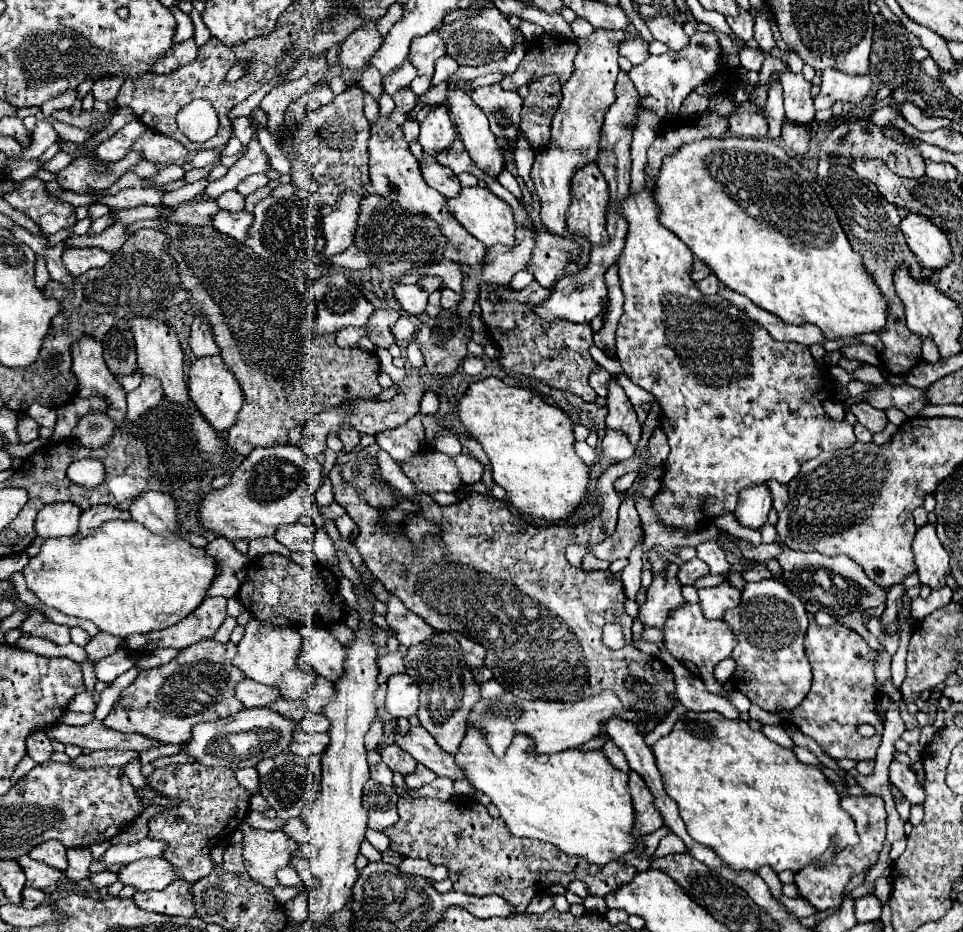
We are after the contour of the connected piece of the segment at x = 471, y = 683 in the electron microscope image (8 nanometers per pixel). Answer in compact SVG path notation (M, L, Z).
M435 632L425 642L411 646L405 656L405 674L411 676L421 690L421 704L417 710L421 726L433 734L433 738L445 752L453 754L461 744L461 736L467 728L467 716L479 700L481 692L471 674L471 668L465 664L457 638L451 632Z

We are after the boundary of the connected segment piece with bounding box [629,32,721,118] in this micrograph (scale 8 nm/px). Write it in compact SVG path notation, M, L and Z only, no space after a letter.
M693 34L691 44L683 48L683 52L673 52L669 50L667 54L661 56L649 56L643 64L633 66L629 70L629 78L633 80L635 88L639 90L641 96L641 108L653 110L657 116L667 118L667 116L677 116L681 102L689 92L693 92L695 86L707 84L719 70L719 40L715 34Z

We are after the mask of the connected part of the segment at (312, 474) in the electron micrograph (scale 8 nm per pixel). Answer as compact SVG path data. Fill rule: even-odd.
M285 444L285 446L271 446L271 448L257 448L253 450L233 472L231 482L221 488L209 492L201 504L199 504L199 526L203 526L205 532L223 536L229 542L235 540L255 540L265 536L275 536L277 528L283 524L295 524L299 516L307 512L315 504L315 492L323 484L323 466L315 460L305 456L297 446Z

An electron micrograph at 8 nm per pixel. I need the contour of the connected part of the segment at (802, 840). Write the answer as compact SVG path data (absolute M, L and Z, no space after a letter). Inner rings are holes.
M691 712L677 718L673 730L659 738L653 746L657 768L663 776L665 792L679 806L687 832L715 852L737 870L757 872L769 864L775 872L799 872L805 864L815 862L825 848L837 838L837 846L857 844L853 818L839 806L839 794L825 774L797 760L791 748L771 742L763 732L753 732L741 718L725 718L719 712Z

